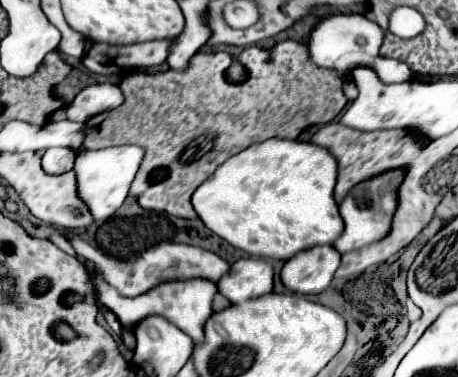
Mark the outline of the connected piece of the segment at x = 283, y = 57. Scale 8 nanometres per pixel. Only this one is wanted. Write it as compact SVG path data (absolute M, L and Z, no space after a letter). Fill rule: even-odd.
M279 41L271 49L247 47L235 59L225 53L197 53L189 59L185 71L157 71L157 73L127 73L121 79L121 91L125 95L125 103L99 123L87 127L85 147L87 149L103 149L109 145L133 143L145 149L143 165L131 185L131 195L139 197L139 205L149 211L161 211L185 219L197 219L197 213L191 205L193 191L209 179L229 157L237 155L245 147L251 147L269 137L285 137L297 139L311 125L327 125L331 123L339 111L345 107L347 97L343 93L343 77L337 71L325 71L313 67L309 57L305 55L305 45L295 41ZM237 61L245 69L243 81L231 81L227 69ZM109 119L109 127L103 123ZM155 169L167 169L169 175L161 183L151 183L151 173Z

